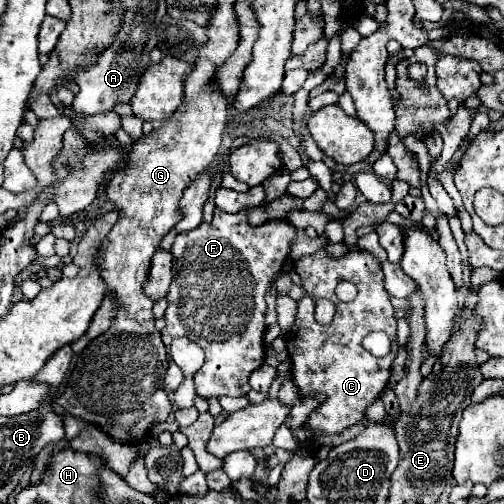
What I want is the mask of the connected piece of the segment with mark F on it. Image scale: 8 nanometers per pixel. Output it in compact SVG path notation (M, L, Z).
M216 207L210 223L200 223L192 231L184 231L174 241L174 263L172 263L172 285L166 295L168 311L164 315L166 327L162 329L162 341L169 353L174 337L188 337L206 353L206 361L194 375L196 393L200 397L242 397L250 391L248 375L264 363L264 315L266 315L266 291L270 289L272 277L284 267L290 255L290 243L296 237L296 227L286 219L268 219L254 227L248 223L248 209L238 213L226 213Z

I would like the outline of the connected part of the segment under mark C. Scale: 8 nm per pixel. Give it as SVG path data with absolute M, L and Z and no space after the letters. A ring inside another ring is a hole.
M318 251L314 255L306 255L302 257L298 263L296 263L296 273L302 277L302 287L306 289L308 297L298 301L298 313L296 313L296 319L294 319L294 325L292 329L286 333L286 351L288 351L288 357L292 361L292 381L298 389L300 395L308 397L308 395L316 395L316 393L322 393L324 395L324 401L312 409L312 413L308 415L308 421L304 423L304 427L308 429L310 435L320 435L320 433L328 433L328 435L334 435L334 433L342 433L344 429L352 427L354 423L360 423L364 421L364 415L366 415L366 409L382 395L382 391L386 389L388 385L388 379L390 379L390 367L392 367L392 361L396 357L396 349L398 349L398 341L396 341L396 317L394 317L394 311L392 311L392 303L390 303L390 295L384 291L384 281L382 281L382 269L380 269L380 263L366 251L348 251L344 257L340 259L334 259L330 255L326 255L326 251ZM344 279L344 281L352 281L356 287L358 287L358 295L354 301L350 303L342 303L334 289L338 285L338 281ZM314 297L328 297L330 301L336 303L336 315L332 319L330 325L320 325L316 323L314 319ZM372 331L386 331L392 339L392 351L386 355L386 357L374 357L372 353L368 353L364 347L362 347L362 339L372 333Z

